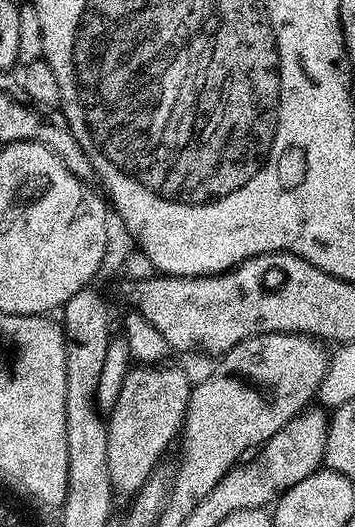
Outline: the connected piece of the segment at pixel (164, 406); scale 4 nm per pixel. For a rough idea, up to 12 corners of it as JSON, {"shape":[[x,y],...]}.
{"shape":[[128,369],[106,418],[109,479],[134,495],[180,436],[192,378]]}

